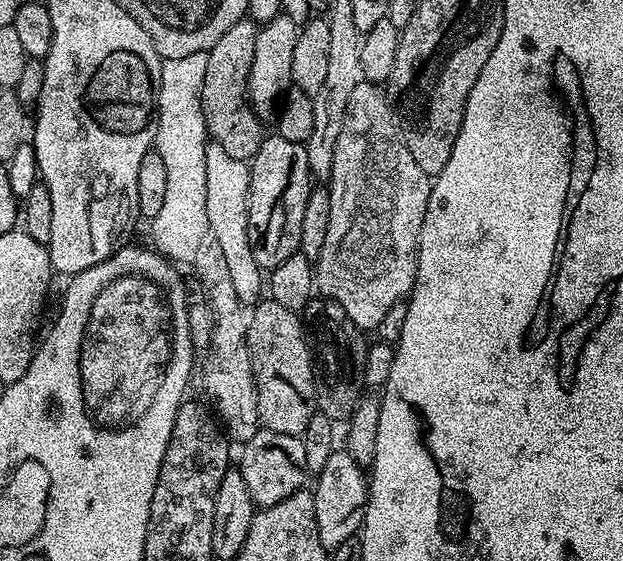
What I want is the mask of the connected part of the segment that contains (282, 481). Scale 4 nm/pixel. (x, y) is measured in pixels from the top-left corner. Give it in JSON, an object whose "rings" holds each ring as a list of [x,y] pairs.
{"rings":[[[260,429],[243,444],[242,449],[244,452],[240,455],[238,470],[242,473],[242,481],[246,481],[246,489],[257,508],[278,505],[305,486],[304,475],[306,476],[308,466],[301,436]]]}

